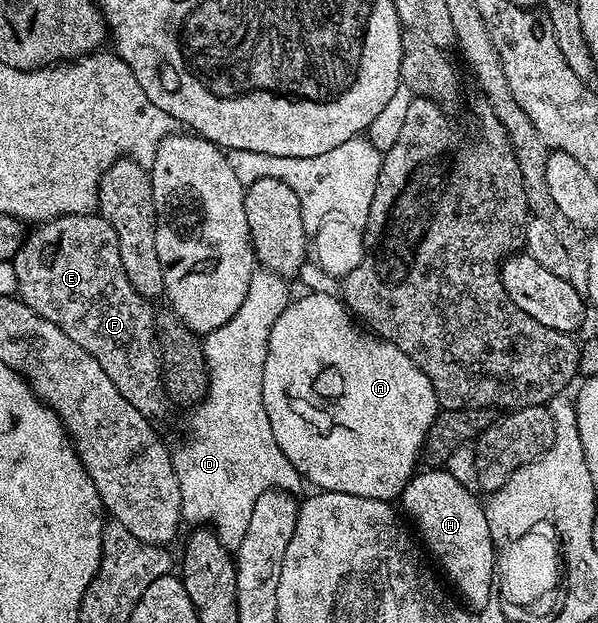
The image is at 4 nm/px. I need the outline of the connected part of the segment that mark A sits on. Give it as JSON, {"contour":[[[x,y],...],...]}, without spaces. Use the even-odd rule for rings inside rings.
{"contour":[[[302,293],[299,299],[297,296],[288,304],[284,313],[280,313],[280,317],[276,317],[276,325],[272,325],[272,333],[268,337],[268,357],[264,361],[264,409],[268,413],[268,425],[272,425],[272,437],[276,437],[276,445],[280,445],[284,457],[288,457],[288,461],[298,471],[299,476],[314,486],[311,488],[318,491],[352,493],[365,499],[394,501],[401,496],[406,484],[416,474],[418,459],[420,463],[420,456],[426,446],[426,434],[432,421],[438,416],[440,404],[434,386],[430,384],[424,372],[400,349],[396,349],[396,345],[363,330],[338,295]]]}

